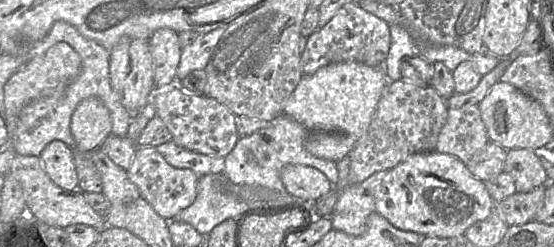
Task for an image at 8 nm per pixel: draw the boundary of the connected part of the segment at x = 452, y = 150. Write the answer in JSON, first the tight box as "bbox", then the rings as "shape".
{"bbox":[436,105,490,163],"shape":[[[478,105],[449,108],[446,124],[436,143],[436,151],[467,163],[490,142]]]}

